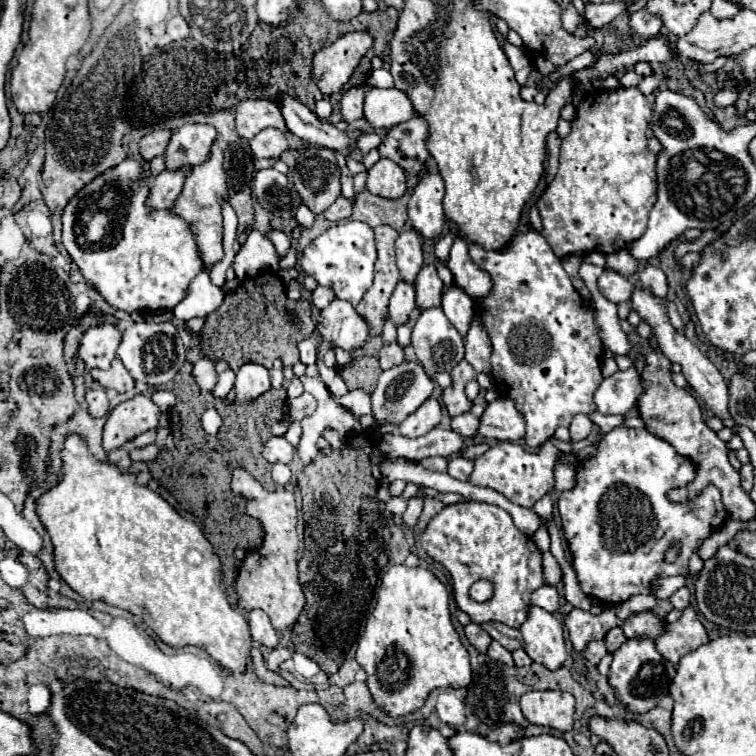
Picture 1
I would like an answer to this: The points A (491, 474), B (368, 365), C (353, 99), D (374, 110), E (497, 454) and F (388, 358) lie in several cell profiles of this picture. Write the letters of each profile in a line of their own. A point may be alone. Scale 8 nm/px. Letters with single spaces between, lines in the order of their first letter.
A E
B
C
D
F

